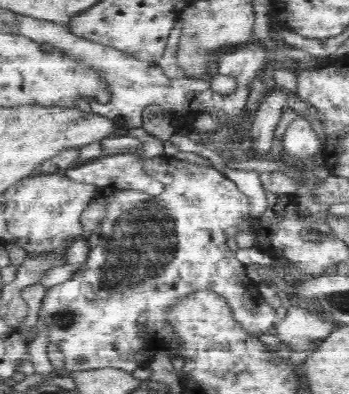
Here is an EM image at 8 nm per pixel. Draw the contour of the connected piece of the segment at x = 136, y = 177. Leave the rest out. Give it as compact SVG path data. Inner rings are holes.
M115 154L93 162L80 161L78 164L81 166L72 166L63 174L75 182L93 184L103 191L140 190L157 196L164 189L161 182L143 171L145 156Z

